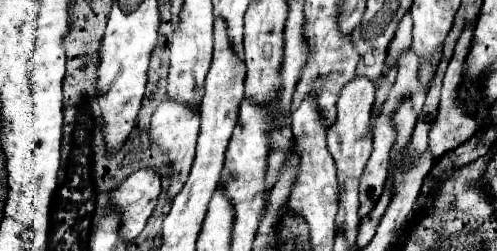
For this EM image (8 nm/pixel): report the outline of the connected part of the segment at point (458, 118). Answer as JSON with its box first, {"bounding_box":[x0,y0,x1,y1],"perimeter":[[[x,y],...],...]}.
{"bounding_box":[429,24,477,158],"perimeter":[[[469,24],[461,38],[457,40],[455,46],[455,54],[449,62],[449,68],[445,72],[445,80],[443,80],[443,92],[441,92],[441,102],[439,102],[439,114],[437,114],[437,122],[433,126],[433,130],[429,132],[429,152],[439,158],[441,154],[455,150],[457,146],[461,146],[465,140],[469,140],[475,132],[477,132],[477,124],[473,122],[473,118],[469,114],[465,114],[465,110],[461,110],[461,106],[457,106],[457,90],[461,86],[461,62],[465,60],[465,54],[469,52],[469,42],[473,38],[473,24]]]}

